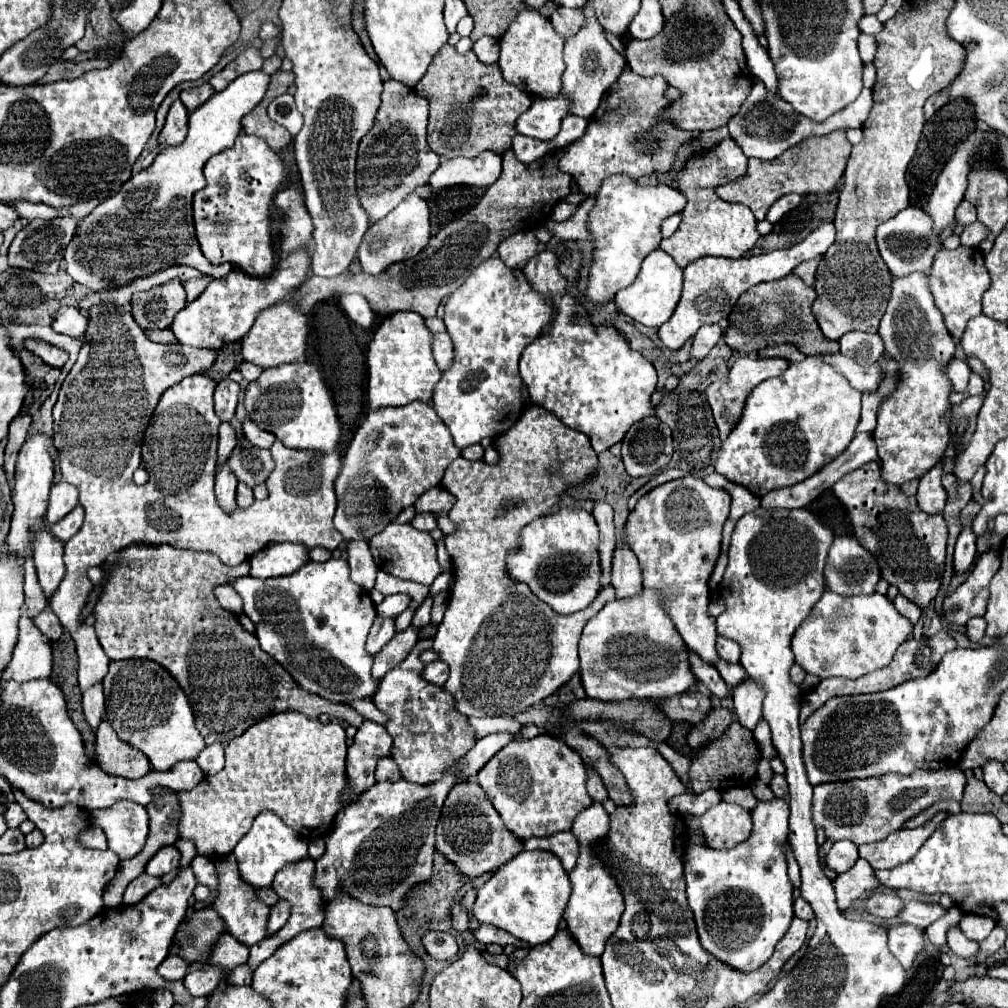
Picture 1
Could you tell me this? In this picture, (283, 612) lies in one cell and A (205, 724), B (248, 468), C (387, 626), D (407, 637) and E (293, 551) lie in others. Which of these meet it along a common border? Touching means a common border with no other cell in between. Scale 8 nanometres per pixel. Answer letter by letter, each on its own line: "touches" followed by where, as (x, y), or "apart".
A: touches (291, 675)
B: apart
C: touches (367, 637)
D: touches (371, 671)
E: touches (281, 575)

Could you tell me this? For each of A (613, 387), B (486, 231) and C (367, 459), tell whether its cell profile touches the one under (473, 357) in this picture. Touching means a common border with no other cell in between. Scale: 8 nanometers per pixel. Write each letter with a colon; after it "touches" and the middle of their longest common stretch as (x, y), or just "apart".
A: touches (520, 358)
B: touches (467, 277)
C: touches (446, 427)

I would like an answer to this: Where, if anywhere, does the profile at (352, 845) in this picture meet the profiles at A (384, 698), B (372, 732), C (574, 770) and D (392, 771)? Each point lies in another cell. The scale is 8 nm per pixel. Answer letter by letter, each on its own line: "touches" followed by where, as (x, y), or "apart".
A: touches (443, 773)
B: touches (368, 788)
C: touches (502, 748)
D: touches (388, 781)

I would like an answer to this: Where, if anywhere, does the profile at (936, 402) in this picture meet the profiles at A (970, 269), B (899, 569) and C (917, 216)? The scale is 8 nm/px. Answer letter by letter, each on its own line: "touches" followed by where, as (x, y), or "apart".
A: touches (938, 307)
B: touches (884, 479)
C: touches (910, 272)

